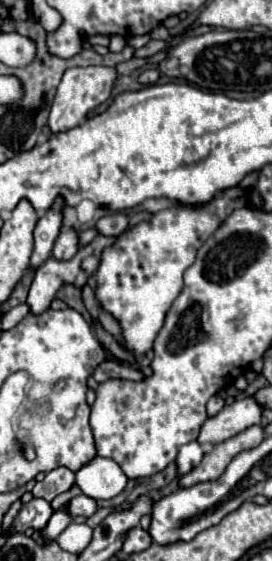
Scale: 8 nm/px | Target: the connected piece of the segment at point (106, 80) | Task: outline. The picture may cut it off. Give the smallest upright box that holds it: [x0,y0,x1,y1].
[49,66,117,132]

